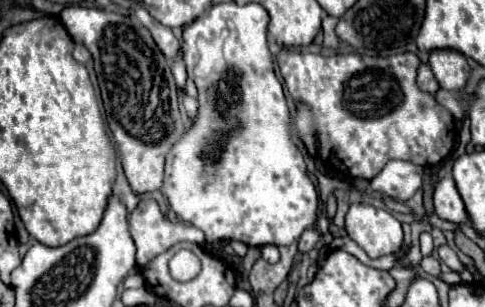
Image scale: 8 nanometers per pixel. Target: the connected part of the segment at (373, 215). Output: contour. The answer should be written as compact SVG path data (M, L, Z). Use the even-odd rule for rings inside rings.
M351 204L345 216L345 230L349 238L367 252L369 258L393 254L403 244L401 222L387 210L367 204Z

